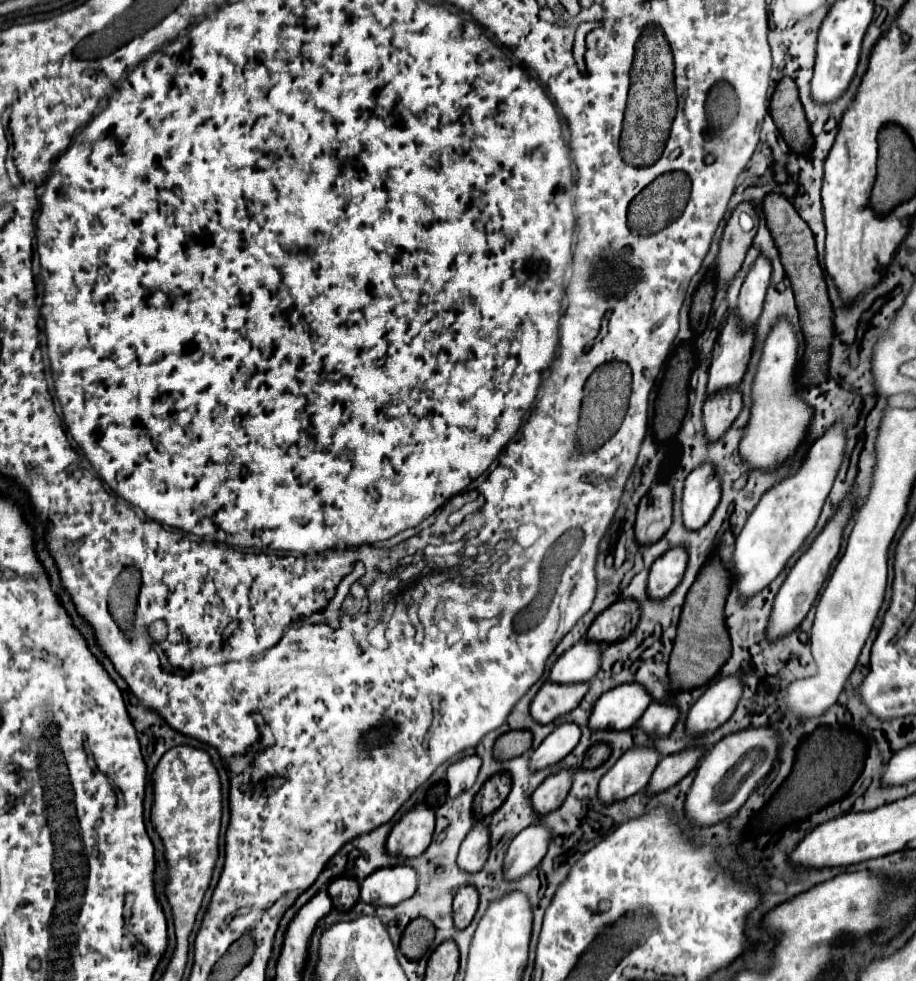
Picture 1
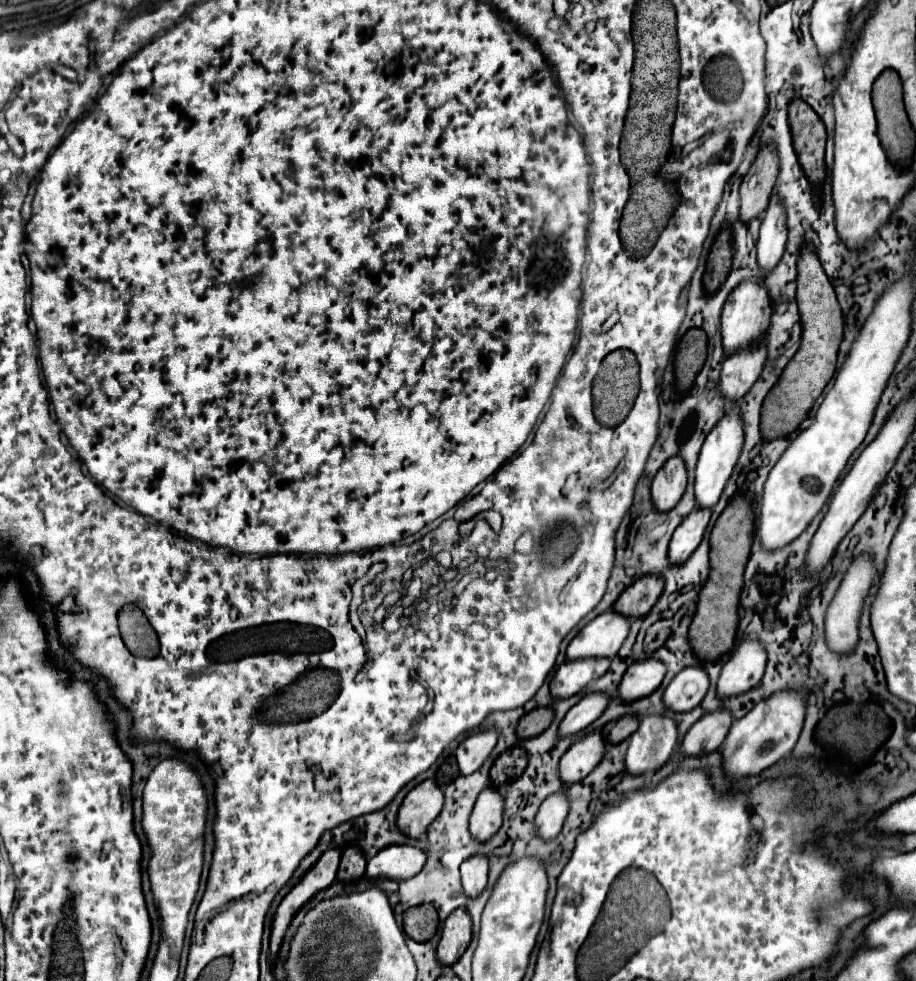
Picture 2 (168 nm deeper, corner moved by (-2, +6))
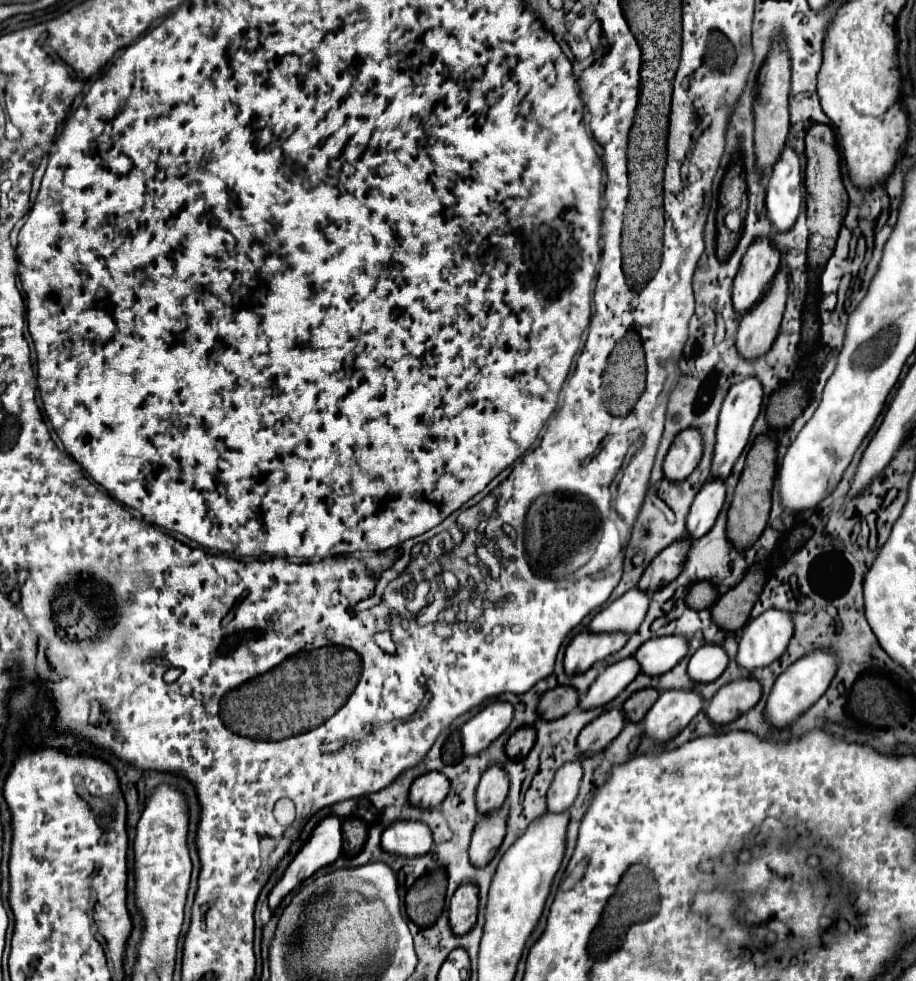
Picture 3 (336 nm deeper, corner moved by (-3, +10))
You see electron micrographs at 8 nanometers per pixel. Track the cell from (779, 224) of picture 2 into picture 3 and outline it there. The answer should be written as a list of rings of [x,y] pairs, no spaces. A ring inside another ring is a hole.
[[[785,144],[767,182],[767,212],[777,230],[785,232],[795,224],[801,200],[799,154],[789,144]]]

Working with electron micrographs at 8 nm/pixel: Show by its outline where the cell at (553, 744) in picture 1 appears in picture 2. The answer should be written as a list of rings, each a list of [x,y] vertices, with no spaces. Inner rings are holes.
[[[602,692],[582,698],[576,706],[572,706],[568,710],[564,720],[560,722],[558,736],[566,738],[566,736],[574,736],[576,732],[582,732],[586,726],[590,726],[604,712],[606,704],[608,704],[608,696]]]

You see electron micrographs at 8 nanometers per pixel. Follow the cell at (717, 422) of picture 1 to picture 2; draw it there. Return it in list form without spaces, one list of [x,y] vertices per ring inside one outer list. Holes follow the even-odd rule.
[[[764,342],[758,348],[736,352],[722,362],[718,388],[728,404],[736,404],[746,396],[746,392],[758,380],[764,362],[766,362]]]

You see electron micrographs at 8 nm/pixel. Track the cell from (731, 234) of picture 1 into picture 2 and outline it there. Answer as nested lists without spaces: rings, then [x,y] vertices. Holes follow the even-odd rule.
[[[762,146],[752,168],[742,178],[740,186],[740,220],[750,224],[758,218],[770,202],[772,188],[778,176],[778,156],[772,148]]]

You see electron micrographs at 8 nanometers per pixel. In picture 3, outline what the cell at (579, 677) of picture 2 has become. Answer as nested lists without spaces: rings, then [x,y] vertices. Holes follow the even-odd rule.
[[[589,630],[579,632],[565,652],[565,672],[581,674],[589,670],[595,662],[605,660],[609,654],[621,650],[629,640],[629,634],[611,632],[611,634],[595,634]]]

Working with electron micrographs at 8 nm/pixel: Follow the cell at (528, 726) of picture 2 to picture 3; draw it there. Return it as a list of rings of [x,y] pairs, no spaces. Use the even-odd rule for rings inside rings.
[[[557,686],[547,690],[539,702],[539,714],[543,720],[555,720],[575,710],[579,704],[579,694],[573,686]]]

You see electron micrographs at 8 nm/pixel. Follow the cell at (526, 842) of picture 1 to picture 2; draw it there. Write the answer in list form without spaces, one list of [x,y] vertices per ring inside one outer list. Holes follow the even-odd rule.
[[[564,792],[548,796],[542,802],[542,806],[536,814],[536,820],[534,820],[536,836],[542,840],[554,840],[560,834],[566,816],[568,816],[568,800],[566,800]]]

